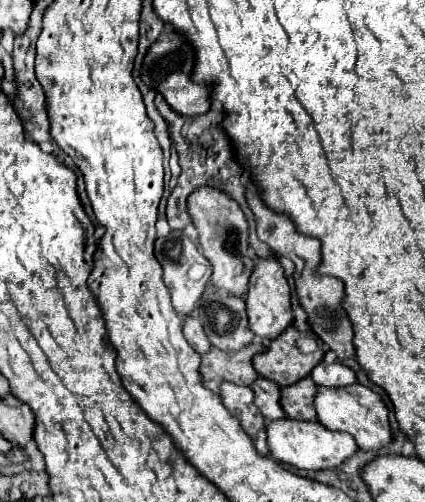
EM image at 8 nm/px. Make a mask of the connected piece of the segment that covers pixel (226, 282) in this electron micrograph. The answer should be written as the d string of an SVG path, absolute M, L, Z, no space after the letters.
M202 186L190 196L188 212L190 212L192 224L200 232L200 238L198 238L200 252L212 262L212 268L214 268L210 284L216 290L224 290L228 296L246 298L248 278L258 260L250 258L250 254L248 254L250 226L244 218L244 212L238 206L238 202L234 198L230 198L228 194L224 194L222 190Z

